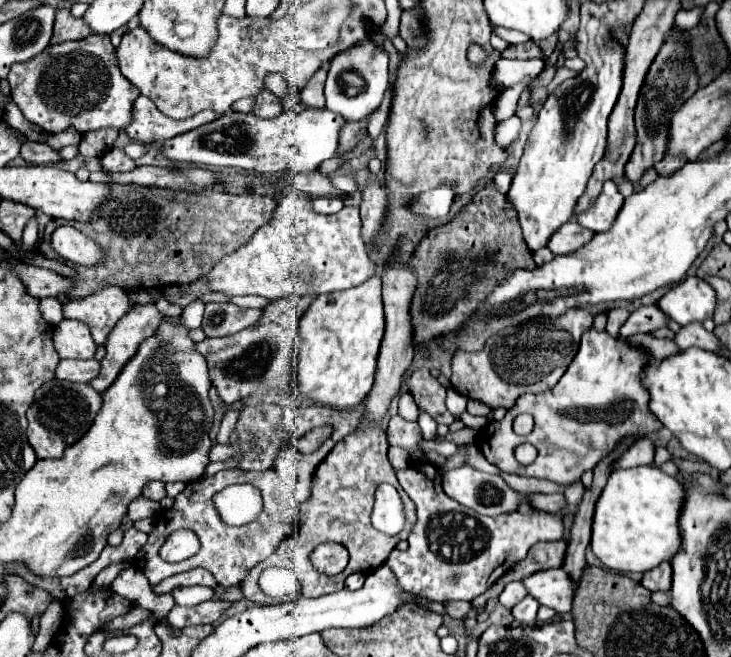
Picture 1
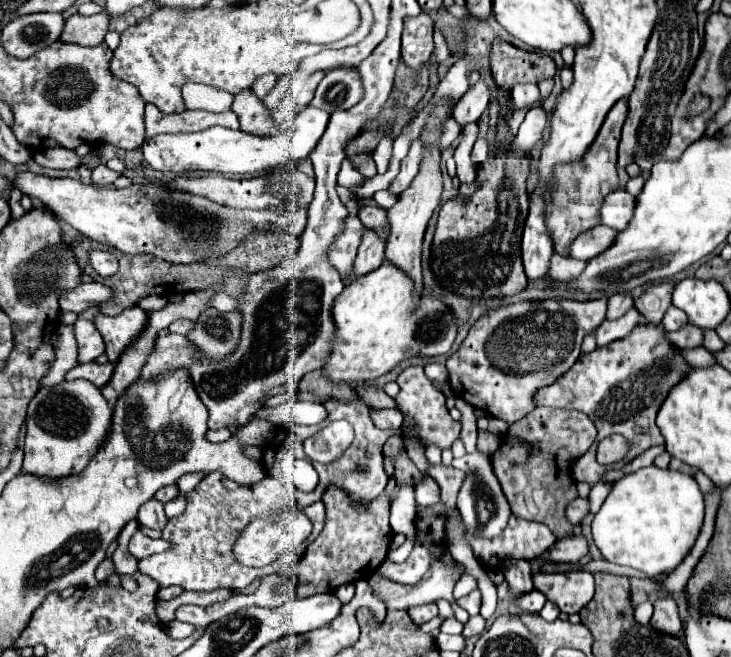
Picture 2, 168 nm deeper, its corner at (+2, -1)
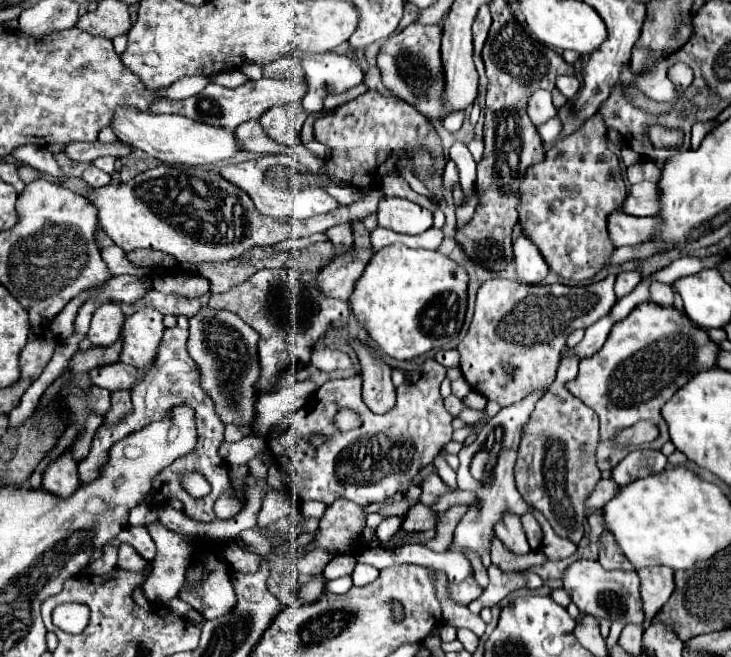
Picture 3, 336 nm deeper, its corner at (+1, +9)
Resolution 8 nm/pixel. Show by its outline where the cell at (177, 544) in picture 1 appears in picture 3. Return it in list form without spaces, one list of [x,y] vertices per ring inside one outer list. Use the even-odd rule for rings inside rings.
[[[143,526],[122,529],[117,539],[120,543],[132,545],[138,555],[142,555],[148,563],[152,563],[152,559],[156,555],[156,545],[154,545],[154,541],[150,539],[150,535],[146,533],[146,529]]]

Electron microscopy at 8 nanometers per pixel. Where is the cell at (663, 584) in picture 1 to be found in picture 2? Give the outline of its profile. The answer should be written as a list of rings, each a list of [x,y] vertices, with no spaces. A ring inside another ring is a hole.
[[[665,593],[655,599],[653,603],[655,611],[651,617],[651,623],[657,625],[657,631],[665,631],[669,635],[681,635],[681,617],[677,603],[671,593]]]

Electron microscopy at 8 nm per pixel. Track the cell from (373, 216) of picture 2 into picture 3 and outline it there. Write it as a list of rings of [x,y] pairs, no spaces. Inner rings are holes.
[[[384,197],[378,205],[378,223],[396,233],[420,235],[432,227],[432,213],[408,199]]]

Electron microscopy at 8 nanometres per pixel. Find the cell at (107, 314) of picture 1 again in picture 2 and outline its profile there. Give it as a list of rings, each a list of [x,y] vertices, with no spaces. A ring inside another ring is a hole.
[[[131,305],[115,317],[97,313],[93,317],[93,325],[105,341],[105,355],[111,363],[115,363],[121,351],[141,333],[141,327],[145,325],[145,311],[139,305]]]

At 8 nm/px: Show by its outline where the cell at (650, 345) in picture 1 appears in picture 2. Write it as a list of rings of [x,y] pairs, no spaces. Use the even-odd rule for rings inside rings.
[[[695,347],[695,349],[681,349],[681,353],[685,355],[683,359],[691,365],[691,367],[709,367],[715,363],[713,355],[705,349],[705,347]]]

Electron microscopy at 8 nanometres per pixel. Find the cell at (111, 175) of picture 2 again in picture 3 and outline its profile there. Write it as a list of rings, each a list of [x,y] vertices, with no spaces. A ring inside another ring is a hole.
[[[88,165],[86,171],[82,173],[82,179],[90,185],[90,187],[104,187],[112,181],[112,177],[108,173],[102,173],[100,169],[94,169],[94,165]]]

